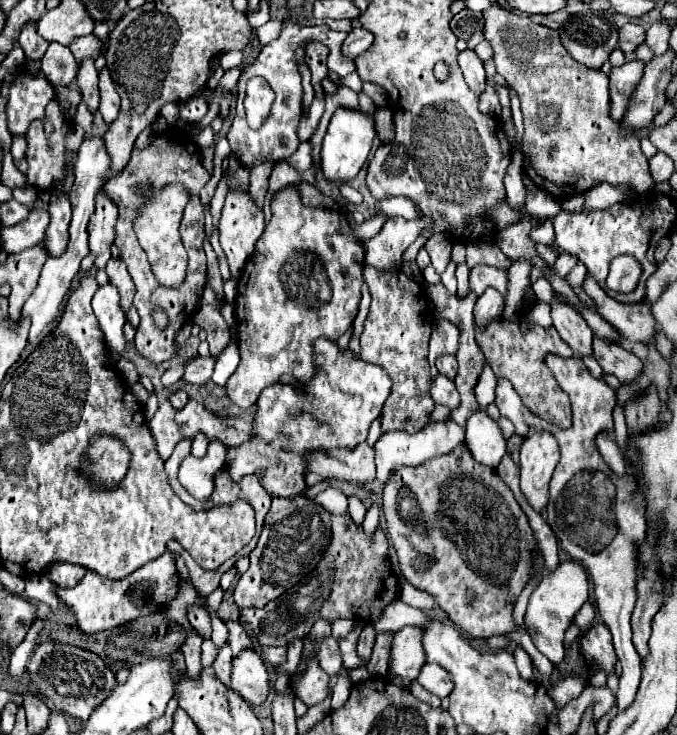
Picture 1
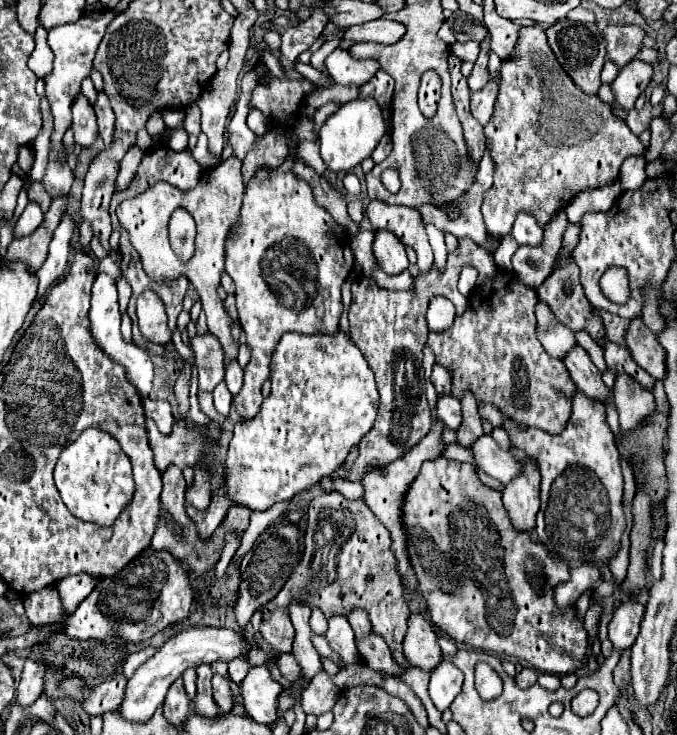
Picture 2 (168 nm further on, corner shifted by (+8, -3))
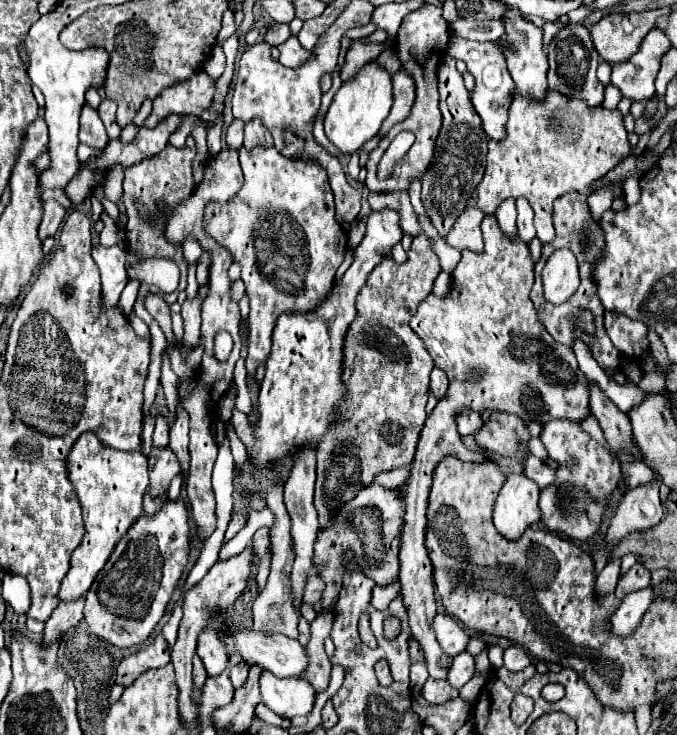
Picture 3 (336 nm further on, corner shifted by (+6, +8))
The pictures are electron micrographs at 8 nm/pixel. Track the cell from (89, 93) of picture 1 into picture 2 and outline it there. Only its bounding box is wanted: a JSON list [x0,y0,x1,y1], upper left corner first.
[72,94,98,148]

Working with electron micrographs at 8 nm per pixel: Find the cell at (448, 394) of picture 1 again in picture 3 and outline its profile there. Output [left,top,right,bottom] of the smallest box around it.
[456,409,482,435]

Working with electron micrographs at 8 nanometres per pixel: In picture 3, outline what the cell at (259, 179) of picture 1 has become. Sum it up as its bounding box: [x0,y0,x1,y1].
[244,119,274,149]

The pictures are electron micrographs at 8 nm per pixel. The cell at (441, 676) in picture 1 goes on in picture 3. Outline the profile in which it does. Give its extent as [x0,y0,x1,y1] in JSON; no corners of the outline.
[448,653,474,689]

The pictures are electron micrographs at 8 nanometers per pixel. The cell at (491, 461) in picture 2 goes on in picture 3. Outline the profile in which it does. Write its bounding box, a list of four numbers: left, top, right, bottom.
[522,455,554,487]

